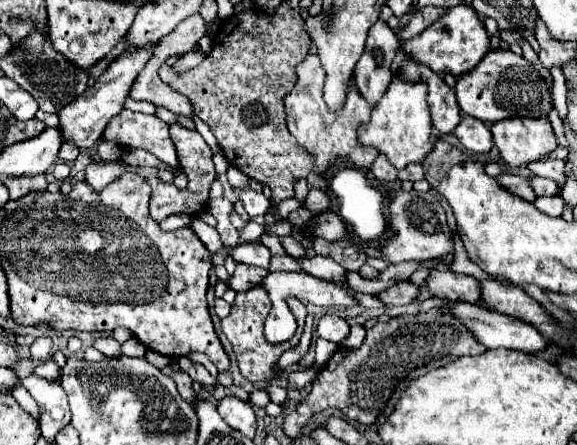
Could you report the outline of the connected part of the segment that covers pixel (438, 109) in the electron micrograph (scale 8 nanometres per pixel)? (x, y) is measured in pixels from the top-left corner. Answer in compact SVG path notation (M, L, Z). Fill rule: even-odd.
M405 60L399 70L403 70L403 74L407 74L407 78L411 78L411 80L423 78L423 82L427 82L427 86L429 86L427 102L431 108L433 126L441 134L453 132L455 126L461 122L461 108L457 104L455 92L443 82L443 78L439 74L435 74L431 68L427 68L425 64L419 64L413 60Z

